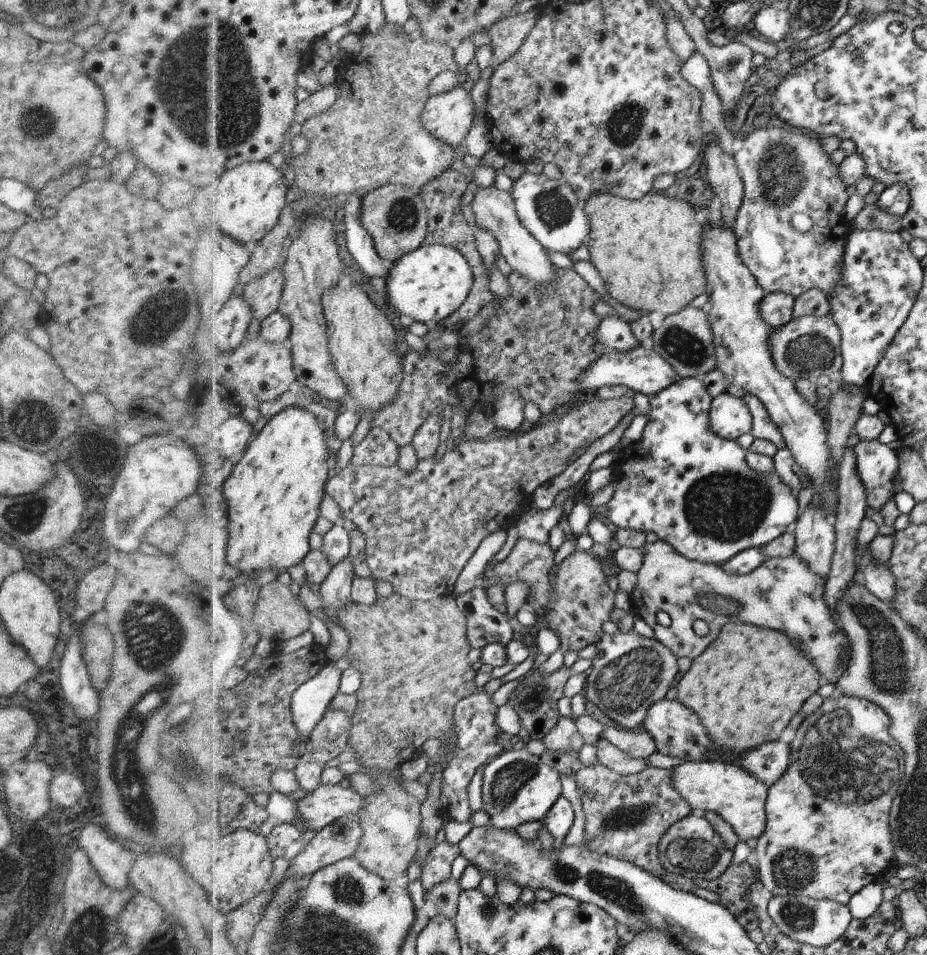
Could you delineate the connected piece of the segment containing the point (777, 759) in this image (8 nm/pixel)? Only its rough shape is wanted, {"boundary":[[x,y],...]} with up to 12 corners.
{"boundary":[[788,739],[760,744],[723,762],[744,768],[771,788],[787,772]]}

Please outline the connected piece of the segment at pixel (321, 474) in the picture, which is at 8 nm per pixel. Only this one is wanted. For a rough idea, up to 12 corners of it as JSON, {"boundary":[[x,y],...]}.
{"boundary":[[292,406],[226,481],[228,562],[304,564],[331,480],[316,413]]}

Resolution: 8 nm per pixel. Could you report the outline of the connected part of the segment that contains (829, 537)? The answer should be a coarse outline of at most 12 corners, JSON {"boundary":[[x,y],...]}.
{"boundary":[[810,503],[796,520],[796,548],[812,572],[828,577],[836,530]]}

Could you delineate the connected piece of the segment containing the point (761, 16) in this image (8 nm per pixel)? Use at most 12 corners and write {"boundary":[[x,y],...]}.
{"boundary":[[785,5],[762,7],[754,16],[758,34],[778,44],[792,30]]}

